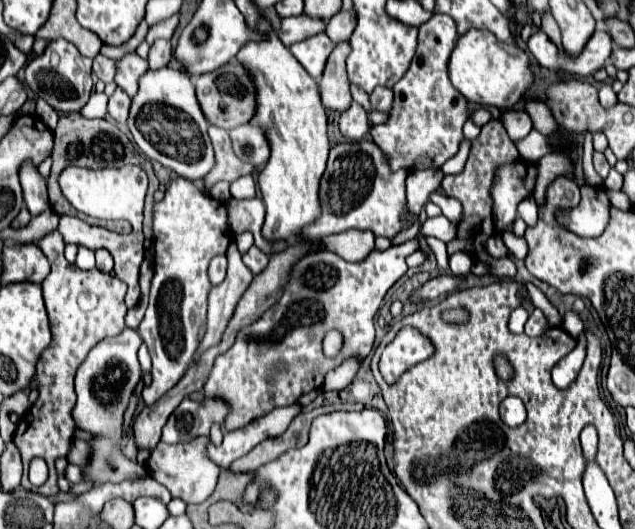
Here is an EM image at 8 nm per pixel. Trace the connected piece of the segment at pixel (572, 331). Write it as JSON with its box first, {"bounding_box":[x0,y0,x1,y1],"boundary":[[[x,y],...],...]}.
{"bounding_box":[565,311,583,337],"boundary":[[[569,311],[565,315],[565,331],[569,335],[573,335],[573,337],[577,337],[583,331],[583,323],[581,323],[581,319],[579,319],[579,315],[575,311]]]}

